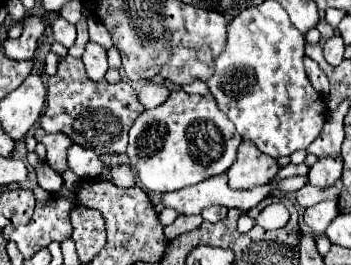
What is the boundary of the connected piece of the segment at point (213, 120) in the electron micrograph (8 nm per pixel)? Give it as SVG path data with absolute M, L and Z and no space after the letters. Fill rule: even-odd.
M173 90L169 94L169 100L165 100L161 106L153 110L145 110L133 128L129 130L129 146L127 146L127 156L129 164L139 176L143 188L151 192L171 192L171 190L181 190L185 186L199 184L211 176L223 174L237 156L237 146L241 144L241 136L237 136L237 130L233 128L233 122L217 108L217 102L213 100L211 94L187 94L183 90Z

